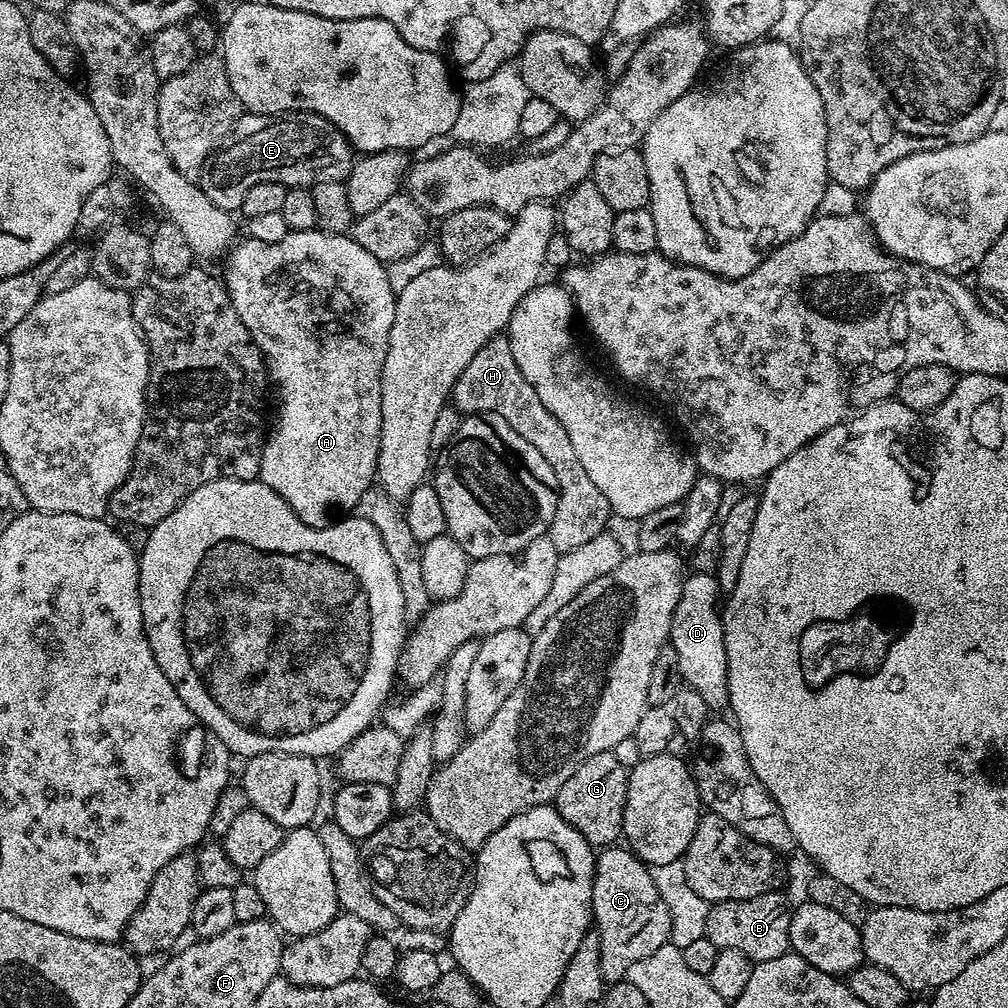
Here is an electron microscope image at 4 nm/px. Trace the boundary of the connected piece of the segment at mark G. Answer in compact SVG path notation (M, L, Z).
M615 751L594 754L572 769L570 778L556 791L555 807L572 821L573 826L589 840L590 844L615 845L624 834L628 774L629 769L618 760Z

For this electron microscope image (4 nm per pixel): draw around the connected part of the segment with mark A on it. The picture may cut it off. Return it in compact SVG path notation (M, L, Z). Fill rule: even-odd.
M319 230L289 231L288 236L282 238L282 242L273 244L244 238L241 244L236 242L231 245L227 256L228 261L224 264L224 272L222 271L222 283L228 289L228 296L232 300L238 318L242 318L246 330L264 353L266 371L271 383L273 385L276 383L276 396L280 399L280 405L276 408L276 429L273 432L271 429L267 433L260 449L259 479L270 490L278 493L292 507L294 514L302 522L306 522L311 528L323 528L337 514L351 513L356 507L358 498L362 498L362 494L366 494L366 490L373 487L377 479L376 463L380 453L380 431L384 417L380 379L386 362L390 326L394 326L397 293L390 290L387 267L381 264L378 258L374 258L374 254L366 254L366 250L362 250L362 246L358 246L358 242L348 234L333 234Z

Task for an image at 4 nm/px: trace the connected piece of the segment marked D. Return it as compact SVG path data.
M693 571L685 575L680 601L672 619L670 647L678 654L684 684L691 686L705 699L709 709L716 710L729 703L728 655L724 641L722 589L711 572Z

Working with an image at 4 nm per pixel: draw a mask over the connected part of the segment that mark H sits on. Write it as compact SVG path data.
M507 335L493 336L476 351L474 358L470 358L468 365L454 382L450 400L461 414L493 412L506 418L510 427L522 434L522 438L526 438L526 442L530 442L530 446L534 446L534 450L538 450L542 458L546 458L550 470L554 470L554 487L558 498L554 522L548 527L547 535L552 537L554 546L561 554L574 551L608 528L610 509L606 496L594 484L590 475L586 474L582 462L578 462L578 454L574 451L570 434L566 434L562 422L558 422L558 418L554 418L554 414L550 414L550 410L542 406L542 398L534 394L534 386L530 386L522 370L518 370L518 362L514 362Z

